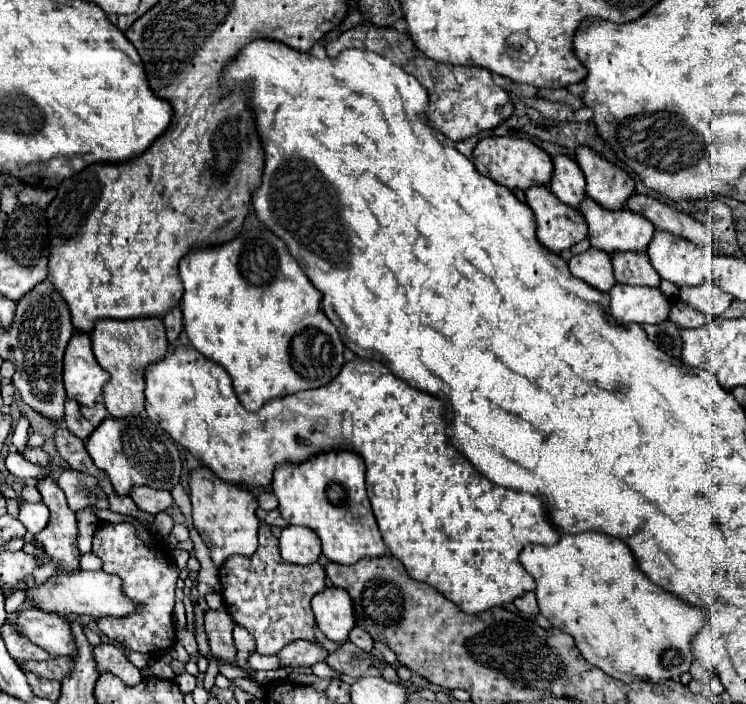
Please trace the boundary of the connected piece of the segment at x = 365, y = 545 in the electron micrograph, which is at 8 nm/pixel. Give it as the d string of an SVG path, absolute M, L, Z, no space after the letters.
M328 452L300 466L278 466L272 490L278 498L280 516L288 524L302 524L314 530L322 542L322 554L336 564L354 564L360 558L380 558L386 544L378 532L372 508L366 496L364 462L352 452Z

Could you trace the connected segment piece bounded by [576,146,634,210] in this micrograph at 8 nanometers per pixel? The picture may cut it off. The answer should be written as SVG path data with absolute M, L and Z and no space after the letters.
M582 146L576 162L586 176L586 194L606 210L620 210L634 194L634 180L622 170L600 158L594 150Z

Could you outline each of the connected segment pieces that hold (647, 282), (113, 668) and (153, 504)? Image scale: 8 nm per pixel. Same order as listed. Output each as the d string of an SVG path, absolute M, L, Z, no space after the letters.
M616 254L616 258L612 258L612 266L618 284L652 288L660 286L660 276L656 270L652 270L646 254Z
M98 644L94 648L96 654L96 664L98 670L108 670L112 674L116 674L118 678L122 678L124 684L128 686L136 686L142 680L142 670L138 670L122 652L120 646L116 644Z
M136 488L132 490L130 498L136 502L136 506L148 514L166 512L172 508L172 494L168 490L154 490L154 488Z

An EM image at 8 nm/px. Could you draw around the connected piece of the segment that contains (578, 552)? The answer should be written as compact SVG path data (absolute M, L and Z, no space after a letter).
M582 532L582 534L564 534L552 546L528 544L520 552L520 562L526 572L536 580L536 598L540 614L546 616L554 628L564 630L576 642L580 654L592 664L618 678L622 682L634 680L676 680L680 674L690 670L692 652L690 642L706 622L704 610L696 610L680 598L670 596L666 590L650 582L644 572L636 566L636 560L628 546L608 534Z

